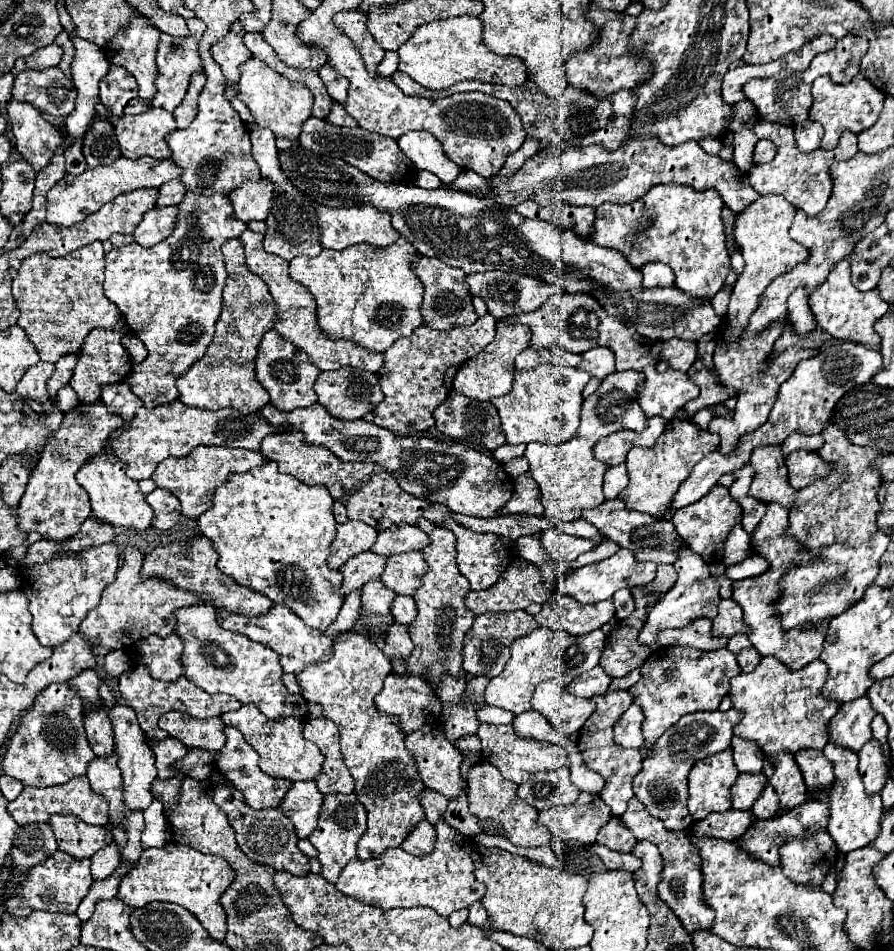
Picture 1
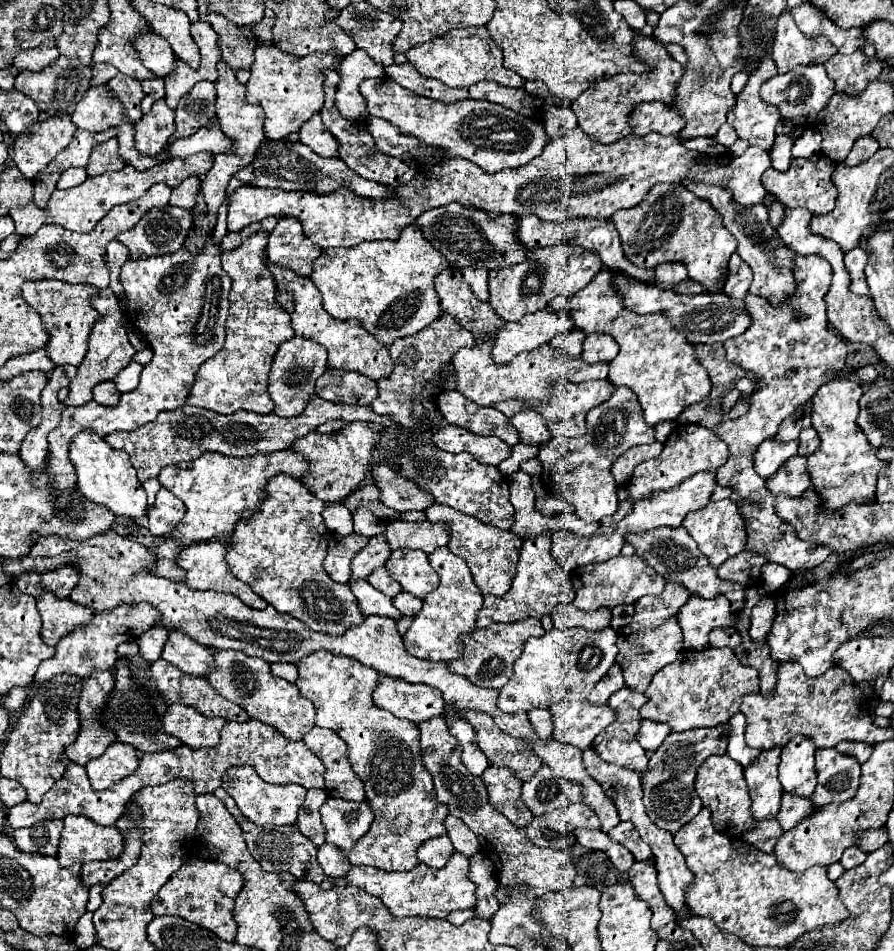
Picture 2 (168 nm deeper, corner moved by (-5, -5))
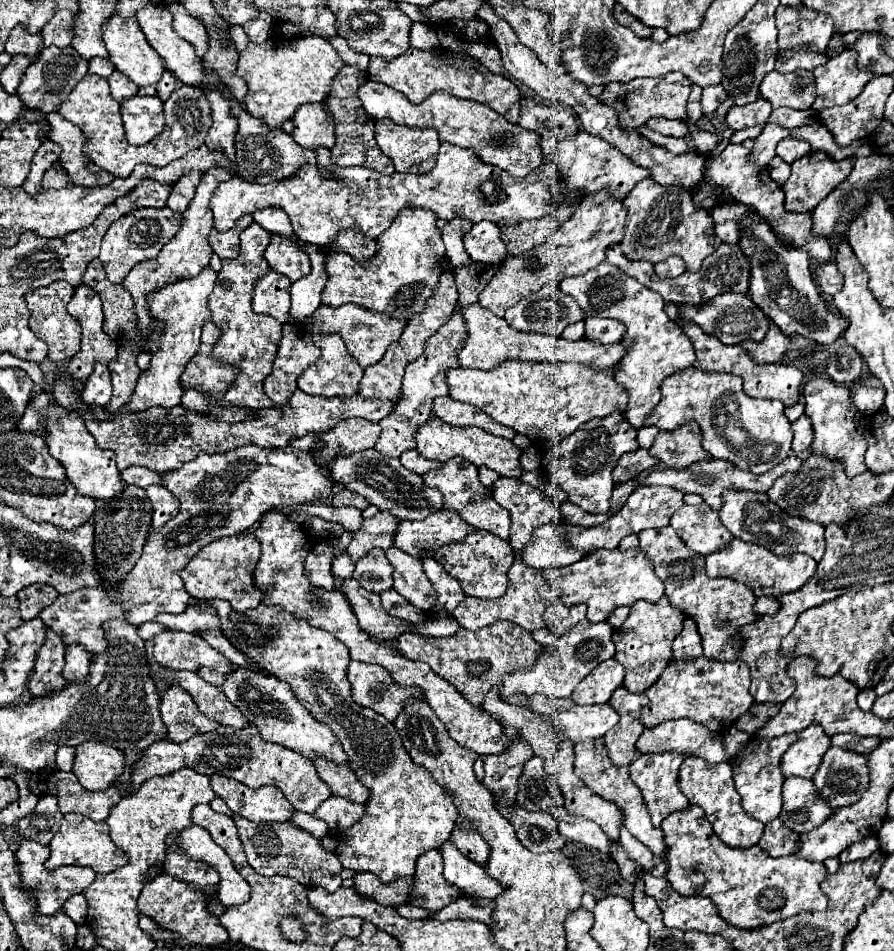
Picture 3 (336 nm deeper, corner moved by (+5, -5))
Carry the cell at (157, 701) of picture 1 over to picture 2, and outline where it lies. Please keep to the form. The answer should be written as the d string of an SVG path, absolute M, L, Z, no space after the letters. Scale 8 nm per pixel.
M158 659L158 661L152 665L150 675L152 675L156 687L160 689L162 697L164 697L164 701L166 701L168 705L182 701L182 703L186 703L186 705L194 705L196 709L200 709L206 717L218 717L218 715L220 715L220 717L224 717L224 719L228 719L228 721L240 721L240 723L246 723L246 721L248 721L246 711L244 711L242 707L238 707L236 703L224 699L218 691L214 691L214 689L210 687L210 683L206 681L206 677L186 675L186 673L178 671L172 663L166 663L164 659Z

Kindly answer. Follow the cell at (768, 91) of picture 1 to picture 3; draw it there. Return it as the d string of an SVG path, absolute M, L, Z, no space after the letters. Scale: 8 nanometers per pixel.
M772 71L760 83L760 95L772 103L774 109L790 107L790 109L810 109L816 97L812 73L808 71L792 71L778 73Z

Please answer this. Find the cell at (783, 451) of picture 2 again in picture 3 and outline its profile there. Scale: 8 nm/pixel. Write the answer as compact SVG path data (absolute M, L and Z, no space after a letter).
M686 369L670 375L662 383L662 401L644 425L676 429L684 423L698 423L704 435L704 449L714 459L724 459L752 473L764 473L790 455L792 429L784 415L784 405L772 399L752 399L742 391L742 379L730 373L704 373Z

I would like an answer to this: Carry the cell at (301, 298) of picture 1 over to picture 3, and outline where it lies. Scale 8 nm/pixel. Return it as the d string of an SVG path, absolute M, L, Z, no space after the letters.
M354 303L342 305L338 309L320 305L308 319L300 321L300 327L304 331L308 331L310 335L332 335L332 333L340 335L344 345L346 345L346 349L348 349L348 353L358 361L358 365L362 369L366 369L370 365L376 365L384 357L388 345L394 343L396 339L400 339L400 333L404 329L404 325L406 323L396 321L396 319L388 319L388 317L384 317L380 313L374 315L372 311L362 309L362 307L354 305Z

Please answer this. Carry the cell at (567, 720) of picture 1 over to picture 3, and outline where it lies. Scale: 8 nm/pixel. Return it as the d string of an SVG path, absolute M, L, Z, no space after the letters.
M572 699L554 701L558 733L572 743L602 737L618 723L618 713L608 705L576 705Z

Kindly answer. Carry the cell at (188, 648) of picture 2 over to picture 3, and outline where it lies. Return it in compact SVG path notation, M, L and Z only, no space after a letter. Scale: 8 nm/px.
M162 631L154 637L154 659L168 669L186 669L198 673L204 681L220 687L224 683L224 675L234 669L234 665L220 655L214 647L210 647L202 637L186 633L186 631Z

